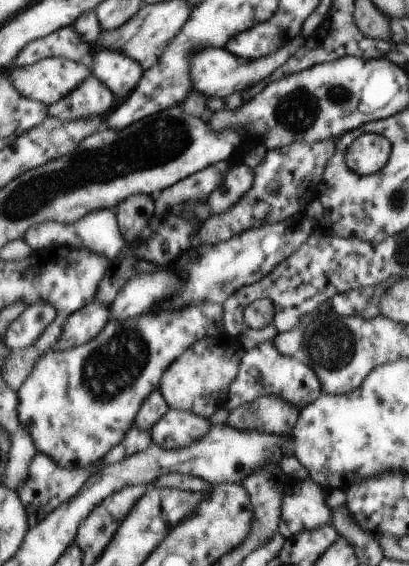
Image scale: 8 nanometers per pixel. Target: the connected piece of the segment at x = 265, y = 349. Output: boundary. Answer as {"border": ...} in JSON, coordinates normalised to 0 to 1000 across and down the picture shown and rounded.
{"border":[[[663,601],[633,606],[606,620],[592,620],[584,640],[582,666],[557,689],[557,712],[548,721],[570,724],[621,708],[643,698],[672,698],[694,703],[729,723],[768,708],[787,698],[787,680],[775,663],[729,629],[689,627]]]}

